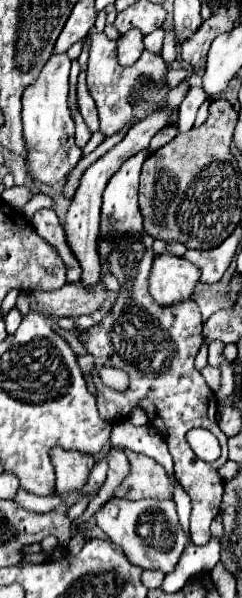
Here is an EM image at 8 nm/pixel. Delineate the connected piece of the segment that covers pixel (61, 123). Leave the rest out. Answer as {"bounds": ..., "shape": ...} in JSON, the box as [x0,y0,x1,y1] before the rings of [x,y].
{"bounds":[22,55,82,185],"shape":[[[52,55],[36,83],[30,85],[22,97],[22,129],[28,151],[24,167],[30,177],[44,185],[54,185],[66,179],[82,157],[82,151],[74,141],[74,121],[68,109],[68,73],[68,55]]]}

